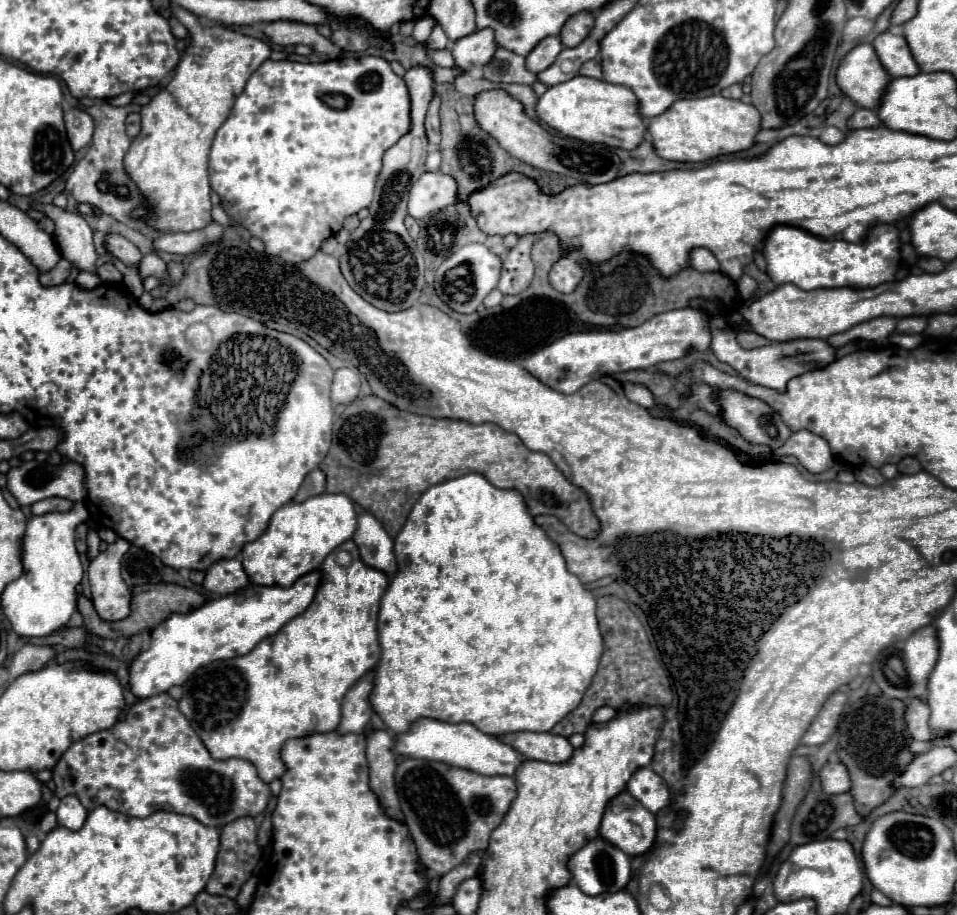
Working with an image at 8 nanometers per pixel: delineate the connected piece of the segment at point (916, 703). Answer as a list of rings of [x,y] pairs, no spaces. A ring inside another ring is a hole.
[[[912,699],[906,705],[904,711],[904,723],[908,725],[908,731],[912,735],[912,739],[918,741],[928,741],[932,737],[932,731],[928,727],[928,717],[930,717],[930,709],[926,703],[922,703],[920,699]]]

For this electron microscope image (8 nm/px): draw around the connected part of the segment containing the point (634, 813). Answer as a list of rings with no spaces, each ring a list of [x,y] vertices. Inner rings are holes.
[[[628,791],[616,795],[600,825],[600,835],[626,855],[646,853],[656,837],[656,817]]]

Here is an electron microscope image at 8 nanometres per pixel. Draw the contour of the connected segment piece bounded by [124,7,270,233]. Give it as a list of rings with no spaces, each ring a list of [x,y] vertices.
[[[182,7],[174,9],[174,17],[192,33],[192,43],[172,81],[142,107],[142,131],[124,157],[124,169],[148,205],[136,207],[132,211],[134,219],[142,217],[148,227],[162,233],[190,233],[204,229],[212,219],[208,153],[214,135],[226,121],[248,77],[270,57],[270,45],[220,25],[200,27],[196,15]]]

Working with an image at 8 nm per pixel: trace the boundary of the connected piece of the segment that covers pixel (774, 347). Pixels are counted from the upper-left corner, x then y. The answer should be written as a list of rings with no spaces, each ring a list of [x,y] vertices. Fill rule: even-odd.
[[[712,317],[710,329],[712,329],[712,351],[716,353],[716,357],[720,361],[732,365],[746,381],[780,391],[780,393],[784,393],[786,383],[792,377],[800,377],[804,373],[824,369],[824,365],[836,361],[836,349],[826,339],[792,339],[792,341],[772,343],[766,347],[746,351],[736,343],[734,337],[730,337],[730,339],[726,337],[726,319]]]

